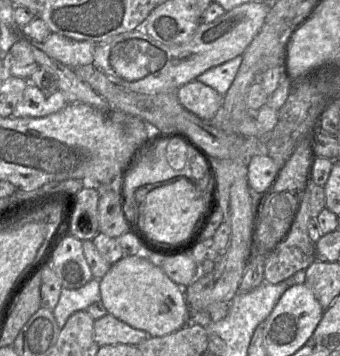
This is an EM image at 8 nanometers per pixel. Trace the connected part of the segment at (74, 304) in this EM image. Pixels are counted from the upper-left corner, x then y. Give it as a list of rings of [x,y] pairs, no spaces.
[[[92,278],[78,289],[62,288],[57,305],[53,310],[59,329],[63,328],[73,313],[85,311],[88,306],[98,301],[101,301],[98,279]]]

